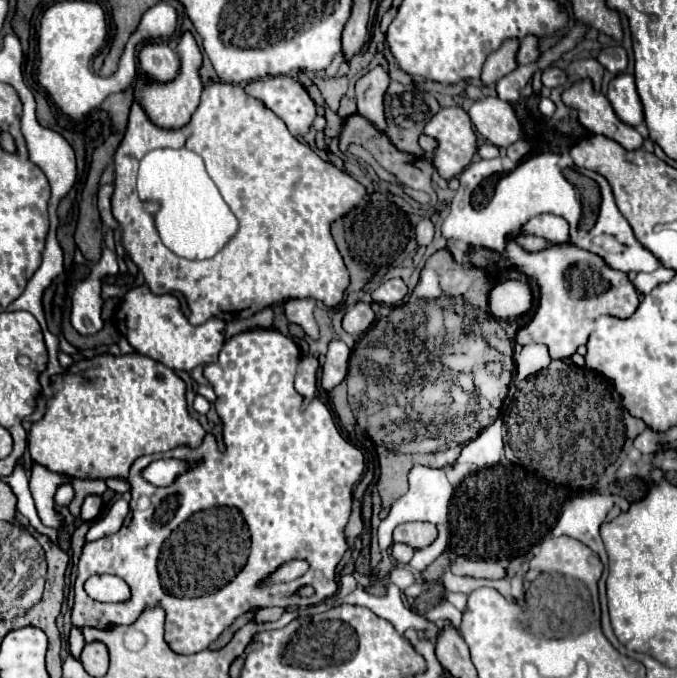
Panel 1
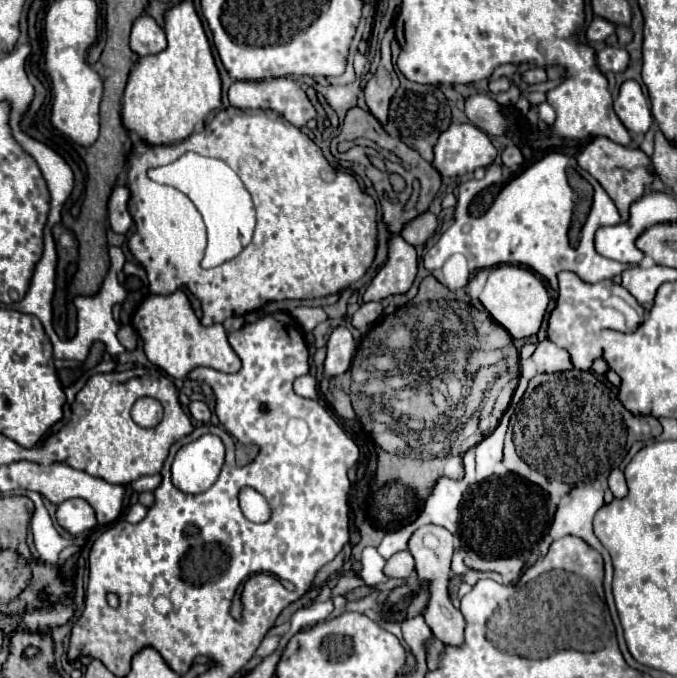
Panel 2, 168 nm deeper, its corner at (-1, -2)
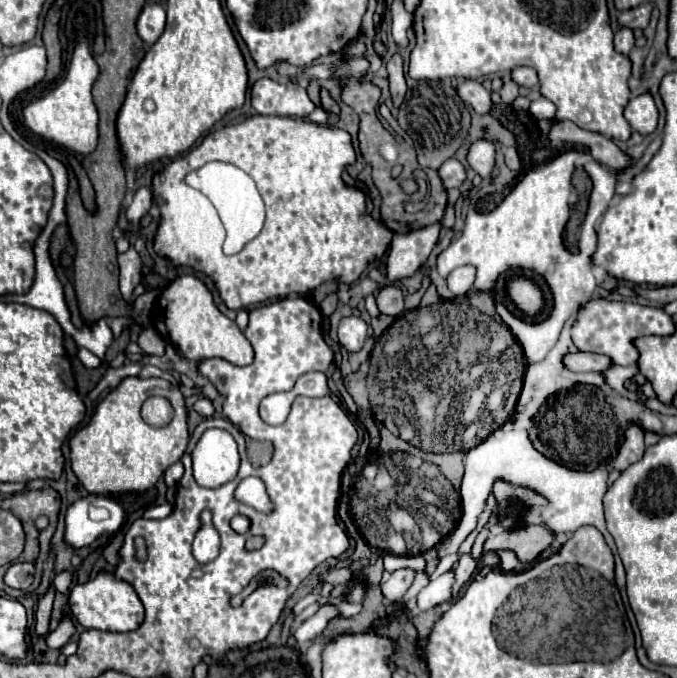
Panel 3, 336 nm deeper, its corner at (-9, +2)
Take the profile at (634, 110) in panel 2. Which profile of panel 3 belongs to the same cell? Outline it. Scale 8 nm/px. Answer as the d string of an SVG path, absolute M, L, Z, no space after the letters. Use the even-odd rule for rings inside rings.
M650 91L630 99L630 103L624 109L624 117L642 135L650 135L658 125L658 109L654 103L654 97Z

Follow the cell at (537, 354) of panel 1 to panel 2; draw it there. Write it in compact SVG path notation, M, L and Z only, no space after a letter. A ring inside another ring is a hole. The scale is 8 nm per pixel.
M540 341L536 353L532 355L532 361L536 363L538 373L558 373L574 369L570 353L562 347L556 347L552 341Z

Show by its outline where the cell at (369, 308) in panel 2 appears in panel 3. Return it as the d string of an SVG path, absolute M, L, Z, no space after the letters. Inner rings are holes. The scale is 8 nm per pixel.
M386 285L380 289L380 293L376 295L376 303L378 303L378 311L380 315L402 315L404 311L404 295L398 287L394 285Z

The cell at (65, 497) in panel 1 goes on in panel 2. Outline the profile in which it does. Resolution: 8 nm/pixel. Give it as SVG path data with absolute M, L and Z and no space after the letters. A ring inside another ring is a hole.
M68 499L60 503L56 511L56 521L74 537L98 527L96 513L90 503L86 503L86 499Z

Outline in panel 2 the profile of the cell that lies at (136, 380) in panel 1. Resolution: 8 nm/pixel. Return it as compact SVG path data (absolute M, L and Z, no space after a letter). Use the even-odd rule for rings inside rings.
M160 371L128 377L126 383L118 383L114 381L114 377L106 377L106 373L98 373L90 377L86 387L78 395L72 407L72 421L68 425L64 425L56 435L48 437L40 447L8 453L6 459L2 459L2 463L10 463L14 459L18 461L30 459L30 461L50 465L54 461L60 461L70 465L72 469L84 471L108 483L128 485L144 475L158 473L168 457L170 445L176 443L180 437L190 435L192 429L194 427L188 415L182 411L178 403L176 387ZM146 395L158 399L164 407L164 419L160 421L160 425L152 429L138 427L130 417L130 409L134 401Z

